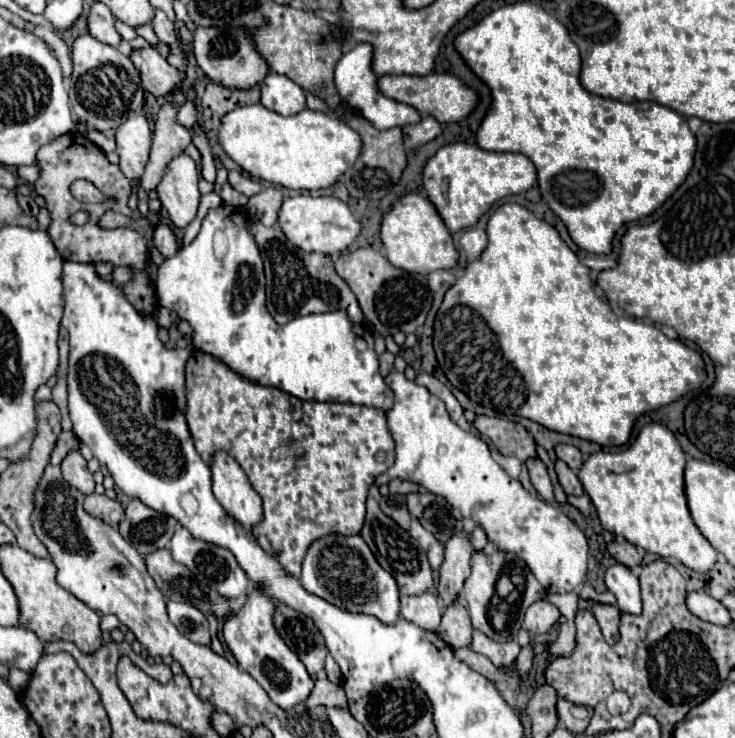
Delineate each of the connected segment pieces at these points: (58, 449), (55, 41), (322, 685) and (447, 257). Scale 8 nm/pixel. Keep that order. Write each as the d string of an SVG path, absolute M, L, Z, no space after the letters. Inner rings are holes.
M61 432L61 436L59 436L59 440L57 440L57 446L55 446L55 450L53 450L53 456L51 456L51 464L61 464L63 462L63 458L71 452L71 450L75 450L79 446L79 440L77 440L77 436L73 434L73 432Z
M35 24L33 34L35 34L37 38L45 40L49 46L53 46L53 50L55 50L55 54L57 54L57 60L59 60L59 64L61 64L63 76L67 78L67 76L71 74L71 58L69 58L69 52L67 52L67 46L65 46L63 38L61 38L59 34L55 34L51 28L39 26L39 24Z
M319 674L315 688L307 700L307 708L315 708L315 706L347 708L349 700L347 700L347 696L339 684L333 684L333 682L329 682L329 678L325 674Z
M407 194L399 202L395 202L391 212L385 214L383 218L381 240L387 250L389 262L407 272L429 274L439 268L453 268L457 266L459 260L459 252L455 250L453 236L447 230L443 218L439 216L431 200L421 194Z

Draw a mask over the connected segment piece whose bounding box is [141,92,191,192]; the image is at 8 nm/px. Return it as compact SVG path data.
M175 92L171 98L167 98L163 108L159 110L149 162L141 176L141 188L145 192L157 188L157 184L161 182L161 178L165 174L167 164L173 160L173 156L181 154L191 142L191 132L183 126L177 126L177 122L175 122L181 102L185 102L183 94Z

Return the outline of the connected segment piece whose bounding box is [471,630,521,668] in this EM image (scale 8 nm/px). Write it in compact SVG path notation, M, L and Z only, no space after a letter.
M473 632L473 642L471 642L471 650L479 652L483 656L487 656L497 668L499 666L509 666L513 664L513 660L517 658L521 646L513 640L505 642L505 644L497 644L495 640L489 640L489 636L485 636L483 632Z

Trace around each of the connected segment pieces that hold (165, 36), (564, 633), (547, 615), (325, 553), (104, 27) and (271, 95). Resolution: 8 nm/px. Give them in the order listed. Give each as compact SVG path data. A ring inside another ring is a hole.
M157 10L157 12L155 12L153 30L155 30L155 34L157 34L159 42L163 42L163 44L167 44L167 46L171 46L171 44L179 42L179 34L177 34L175 24L173 24L173 22L171 22L171 20L161 12L161 10Z
M565 622L561 624L561 630L559 630L559 638L547 646L547 650L555 656L569 656L575 648L575 624L573 622Z
M537 600L527 608L523 628L531 634L545 634L559 620L559 616L559 610L549 600Z
M329 534L325 538L317 538L305 554L299 582L307 592L343 610L371 614L385 624L393 624L399 618L397 582L389 572L385 572L379 566L373 552L365 544L365 540L361 540L359 534L355 536Z
M95 2L91 6L91 14L89 14L89 34L95 36L101 42L113 46L113 48L117 48L123 42L123 38L115 30L115 18L113 18L113 14L101 2Z
M275 72L261 82L261 104L281 116L291 116L307 108L303 88Z

